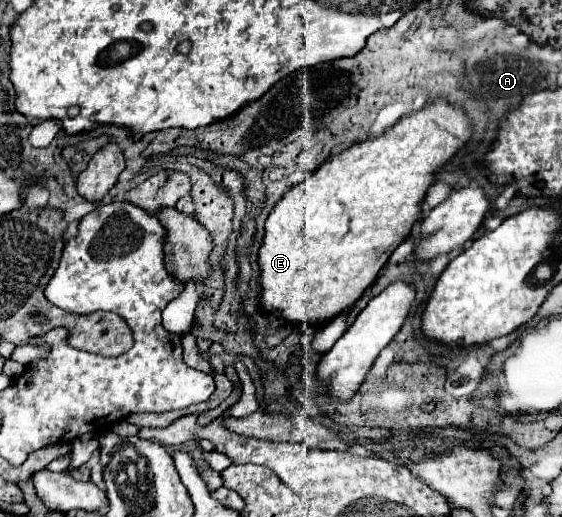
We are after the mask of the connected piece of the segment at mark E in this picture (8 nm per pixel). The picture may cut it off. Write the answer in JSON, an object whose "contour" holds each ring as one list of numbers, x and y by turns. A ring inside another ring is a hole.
{"contour":[[436,101,436,103,430,103,426,105,424,109,412,113,408,119,402,119,400,123,396,123,394,127,390,127,386,133,378,135,378,137,372,137,372,139,366,139,362,143,356,143,352,147,348,147,346,151,342,151,340,155,336,155,332,161,324,163,322,167,318,167,312,175,308,175,300,185,292,187,278,203,276,207,270,211,266,223,264,223,264,237,262,237,262,245,260,245,260,251,258,251,258,267,260,267,260,293,258,293,258,299,260,299,260,311,262,313,281,313,281,321,286,322,289,325,300,327,304,323,310,323,310,325,320,325,324,321,332,321,334,317,342,315,348,311,348,307,352,307,360,297,362,293,376,281,380,269,384,267,384,263,388,261,388,257,392,255,392,251,410,235,412,231,412,225,416,223,418,215,420,215,420,207,422,207,422,199,428,191,428,187,432,185,434,181,434,169,438,169,440,165,444,165,472,135,472,125,468,121,468,117,464,115,462,109,458,107,452,107,448,105,446,101]]}

